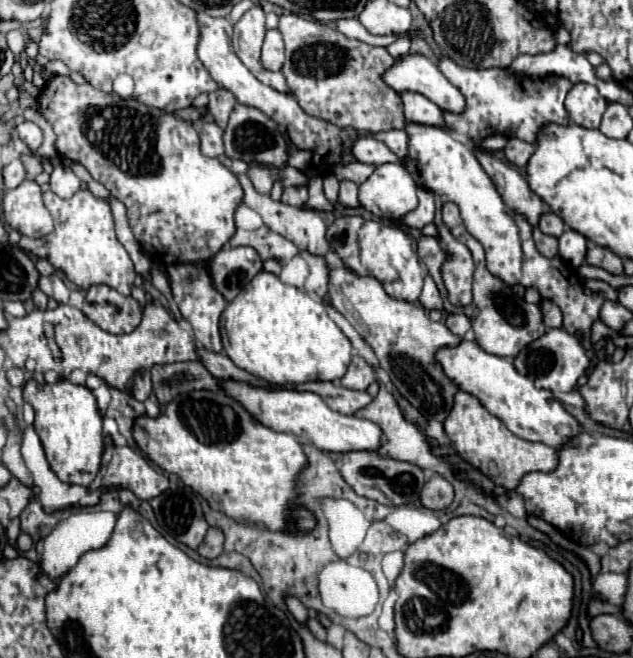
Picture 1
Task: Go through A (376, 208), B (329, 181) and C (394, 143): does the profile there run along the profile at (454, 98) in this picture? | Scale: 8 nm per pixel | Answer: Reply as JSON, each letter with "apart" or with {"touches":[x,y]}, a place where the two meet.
{"A":"apart","B":"apart","C":"apart"}

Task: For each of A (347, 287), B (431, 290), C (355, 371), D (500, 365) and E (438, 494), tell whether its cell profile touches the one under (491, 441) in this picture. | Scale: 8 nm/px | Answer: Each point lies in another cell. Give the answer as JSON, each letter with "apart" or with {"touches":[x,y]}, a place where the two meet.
{"A":{"touches":[451,406]},"B":"apart","C":"apart","D":{"touches":[504,423]},"E":"apart"}

